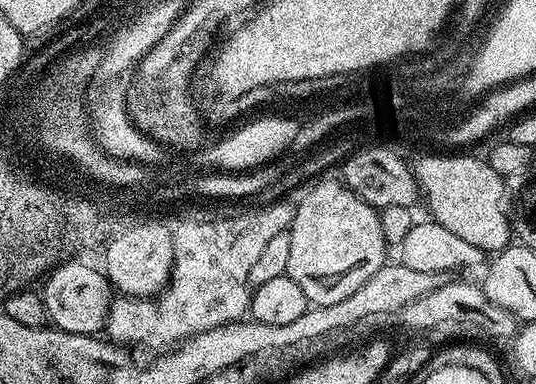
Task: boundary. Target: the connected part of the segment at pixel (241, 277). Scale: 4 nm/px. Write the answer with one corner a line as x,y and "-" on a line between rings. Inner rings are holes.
269,205
266,209
253,209
238,217
221,217
218,221
185,221
173,234
173,274
169,284
152,297
118,296
109,307
109,318
104,332
108,340
122,346
142,345
153,351
168,351
203,331
211,331
220,325
240,321
249,313
251,267
257,261
263,246
275,235
286,232
293,223
294,206

